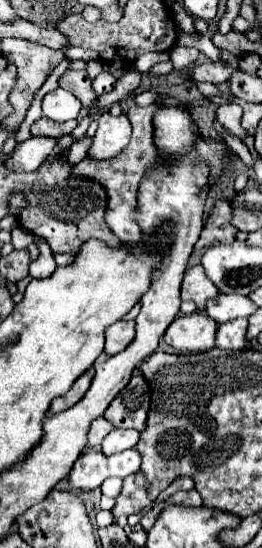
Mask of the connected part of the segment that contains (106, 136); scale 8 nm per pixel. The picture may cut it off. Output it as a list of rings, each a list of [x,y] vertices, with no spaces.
[[[102,113],[98,119],[100,127],[96,137],[88,147],[88,157],[92,159],[110,159],[122,151],[122,147],[130,141],[130,121],[124,115],[112,117],[110,113]]]

